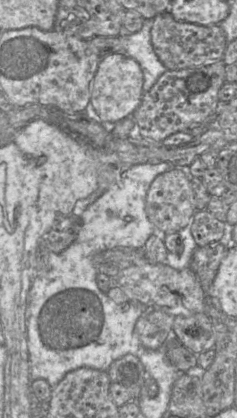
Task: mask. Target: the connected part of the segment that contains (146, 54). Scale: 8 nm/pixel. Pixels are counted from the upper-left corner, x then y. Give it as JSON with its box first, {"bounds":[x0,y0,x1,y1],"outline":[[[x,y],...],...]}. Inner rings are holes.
{"bounds":[118,19,167,94],"outline":[[[144,19],[142,28],[136,33],[127,33],[123,29],[118,36],[124,48],[124,54],[136,60],[142,69],[143,94],[148,92],[158,78],[167,71],[151,43],[153,20]]]}

